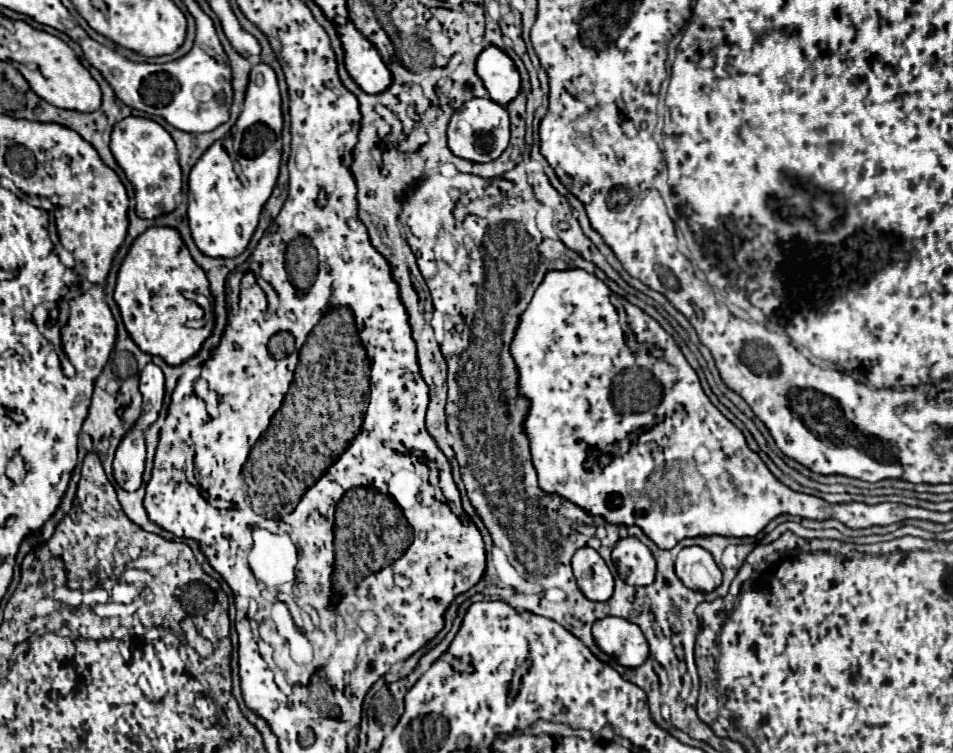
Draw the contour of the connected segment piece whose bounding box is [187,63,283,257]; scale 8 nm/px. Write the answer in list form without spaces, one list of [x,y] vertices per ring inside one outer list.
[[[265,63],[252,67],[252,72],[263,75],[263,85],[258,86],[250,78],[241,115],[231,131],[233,151],[229,153],[221,141],[217,145],[213,143],[211,149],[207,149],[195,163],[188,177],[189,227],[197,247],[209,257],[237,257],[245,251],[251,235],[257,229],[259,213],[279,177],[283,153],[283,111],[277,75]]]

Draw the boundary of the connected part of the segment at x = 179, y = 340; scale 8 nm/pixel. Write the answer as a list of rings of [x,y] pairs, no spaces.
[[[149,227],[141,233],[125,261],[121,263],[115,301],[121,309],[123,323],[131,339],[149,355],[163,357],[169,365],[181,365],[193,357],[205,337],[211,335],[215,317],[199,329],[189,329],[183,321],[183,291],[193,291],[205,295],[213,301],[209,293],[209,281],[203,269],[193,261],[189,249],[185,247],[181,235],[173,227]]]

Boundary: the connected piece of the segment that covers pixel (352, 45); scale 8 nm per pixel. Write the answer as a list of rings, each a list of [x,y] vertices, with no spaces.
[[[351,21],[337,27],[337,33],[345,49],[345,67],[349,75],[365,93],[383,93],[393,77],[371,41],[367,41]]]

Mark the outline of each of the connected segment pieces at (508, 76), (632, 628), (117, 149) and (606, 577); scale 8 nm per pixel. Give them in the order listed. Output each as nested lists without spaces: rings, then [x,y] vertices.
[[[495,45],[481,51],[477,59],[477,75],[489,91],[489,97],[499,105],[507,105],[519,93],[519,71],[513,59]]]
[[[605,617],[595,621],[593,637],[595,643],[623,667],[639,667],[649,657],[649,645],[643,631],[623,617]]]
[[[127,117],[113,125],[111,153],[117,163],[125,165],[123,171],[135,187],[137,215],[143,219],[155,219],[171,213],[177,207],[177,195],[181,193],[181,167],[177,161],[177,149],[171,135],[147,117]]]
[[[583,547],[573,555],[573,573],[587,599],[607,601],[613,595],[613,575],[595,549]]]

